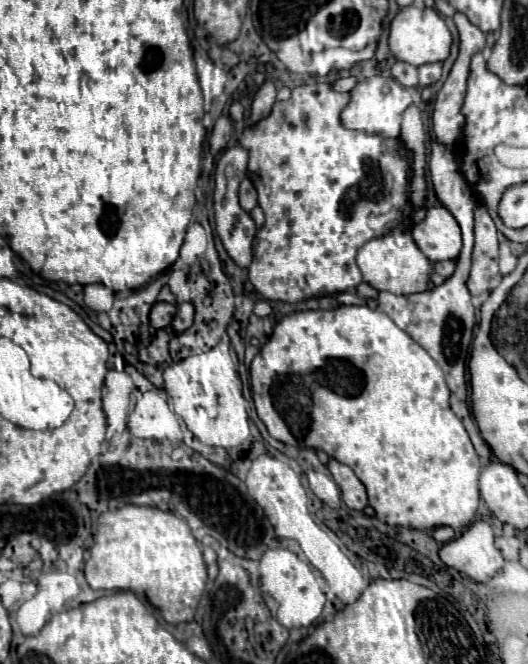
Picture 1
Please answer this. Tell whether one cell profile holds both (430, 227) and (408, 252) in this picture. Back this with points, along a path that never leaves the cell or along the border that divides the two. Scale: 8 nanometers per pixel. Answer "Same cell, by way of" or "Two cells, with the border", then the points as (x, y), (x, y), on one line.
Two cells, with the border (410, 230), (414, 243), (430, 261), (439, 263), (445, 262), (445, 260), (456, 260)

